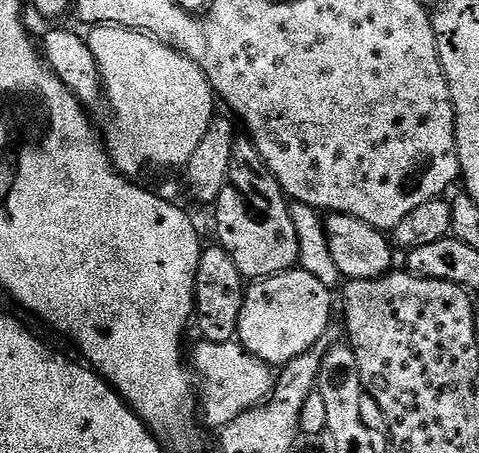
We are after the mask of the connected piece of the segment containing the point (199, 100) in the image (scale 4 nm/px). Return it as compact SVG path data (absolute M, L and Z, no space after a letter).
M98 25L89 28L86 40L104 80L104 95L107 108L112 108L112 122L106 132L108 156L116 170L129 179L139 178L139 173L149 165L152 169L176 169L187 166L206 127L210 127L214 116L211 83L190 58L183 57L176 49L157 41L146 33L135 33L129 29L117 29L114 25Z

